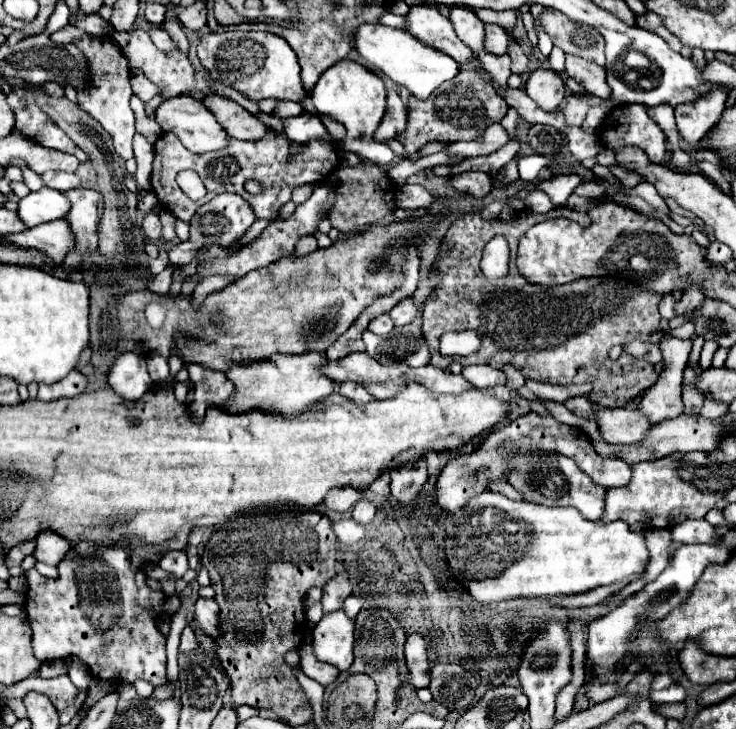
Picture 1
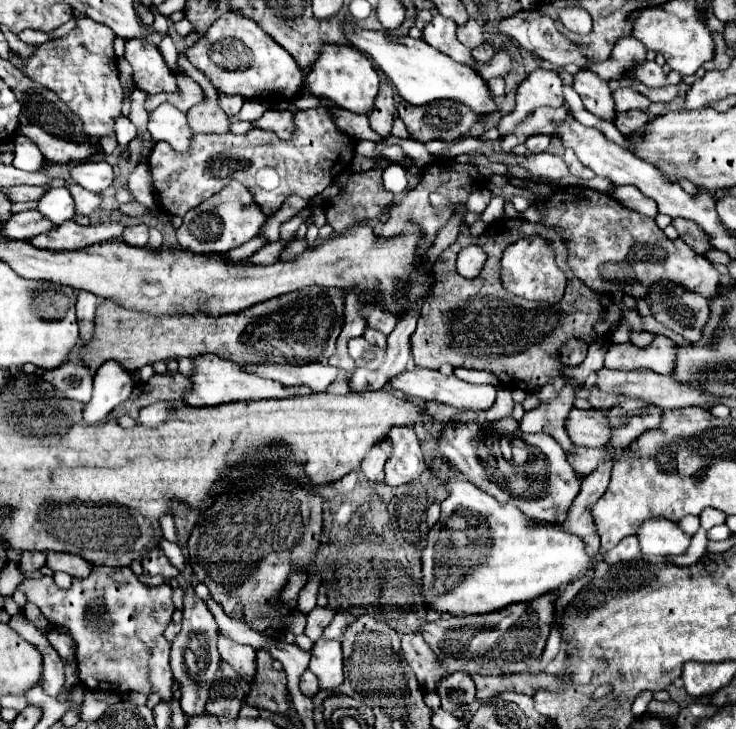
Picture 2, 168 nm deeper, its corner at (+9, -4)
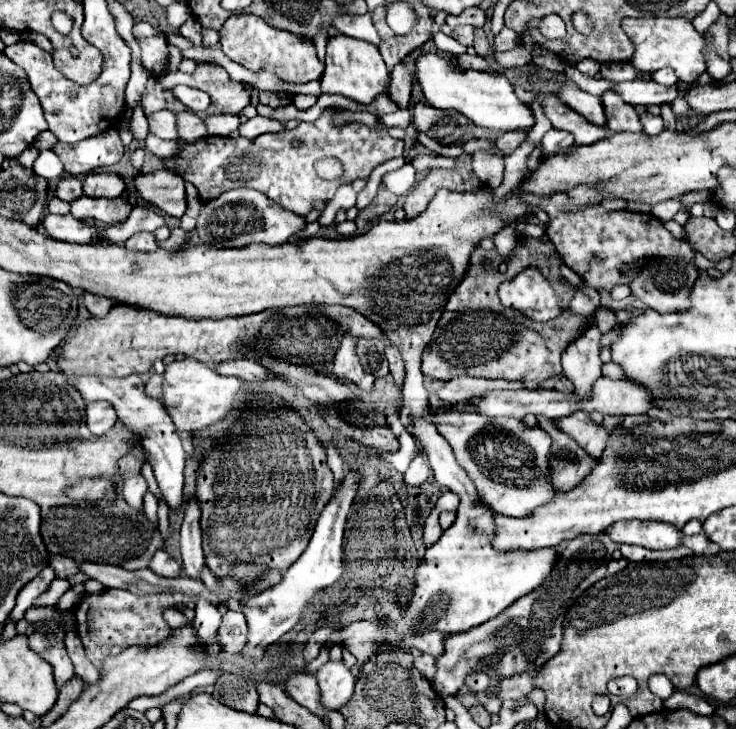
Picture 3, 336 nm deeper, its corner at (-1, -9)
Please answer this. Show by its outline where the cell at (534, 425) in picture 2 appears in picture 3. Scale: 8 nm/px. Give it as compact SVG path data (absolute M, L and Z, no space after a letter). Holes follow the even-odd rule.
M596 320L588 324L588 330L580 334L580 338L574 338L572 344L562 354L562 368L564 376L576 384L576 394L578 396L588 396L592 384L602 376L600 368L600 330L596 326Z

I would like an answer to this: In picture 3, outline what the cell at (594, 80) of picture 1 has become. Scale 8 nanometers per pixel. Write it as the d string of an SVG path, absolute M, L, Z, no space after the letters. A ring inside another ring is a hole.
M606 90L602 94L602 102L606 108L606 118L608 118L608 130L610 132L642 132L642 122L634 106L628 106L620 94Z

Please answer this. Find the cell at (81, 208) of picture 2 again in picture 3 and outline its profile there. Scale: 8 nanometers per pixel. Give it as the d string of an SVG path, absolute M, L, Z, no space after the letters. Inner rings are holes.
M92 172L84 178L84 194L90 198L116 198L128 188L128 182L116 172Z

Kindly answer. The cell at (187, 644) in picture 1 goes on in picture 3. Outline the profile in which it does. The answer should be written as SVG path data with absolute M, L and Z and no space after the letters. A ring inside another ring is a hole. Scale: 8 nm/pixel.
M176 608L165 610L163 613L163 618L171 629L180 628L188 623L186 617Z

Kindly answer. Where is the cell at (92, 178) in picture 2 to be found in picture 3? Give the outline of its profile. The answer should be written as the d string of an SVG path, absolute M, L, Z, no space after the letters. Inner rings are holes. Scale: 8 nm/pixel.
M162 168L150 174L140 174L134 180L134 186L146 204L156 206L176 218L184 216L188 208L184 178L180 178L180 174L176 174L174 170Z

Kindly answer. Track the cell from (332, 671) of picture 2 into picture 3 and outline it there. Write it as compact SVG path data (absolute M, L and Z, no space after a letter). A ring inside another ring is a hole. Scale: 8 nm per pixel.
M326 662L316 672L318 688L320 688L320 704L324 710L340 710L354 692L352 672L344 666L344 662Z

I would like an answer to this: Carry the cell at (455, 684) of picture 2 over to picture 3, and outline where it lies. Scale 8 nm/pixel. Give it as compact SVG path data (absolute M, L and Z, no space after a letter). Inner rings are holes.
M476 672L476 674L468 674L466 686L468 686L472 692L482 692L482 690L488 688L488 682L490 682L490 678L488 678L486 674Z

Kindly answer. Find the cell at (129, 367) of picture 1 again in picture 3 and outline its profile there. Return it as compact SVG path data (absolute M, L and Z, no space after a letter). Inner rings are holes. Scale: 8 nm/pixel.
M86 402L86 426L94 436L106 434L118 422L116 410L108 402Z

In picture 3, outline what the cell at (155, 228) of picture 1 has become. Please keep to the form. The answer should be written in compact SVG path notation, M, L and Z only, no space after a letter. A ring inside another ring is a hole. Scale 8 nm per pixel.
M142 232L142 234L134 234L130 240L126 240L124 246L128 250L136 250L136 252L152 252L158 248L158 242L156 242L154 234Z

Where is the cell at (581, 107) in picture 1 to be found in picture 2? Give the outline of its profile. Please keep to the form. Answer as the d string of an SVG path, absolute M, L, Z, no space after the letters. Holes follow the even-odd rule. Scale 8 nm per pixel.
M540 107L540 109L536 109L510 135L502 137L502 151L510 153L510 149L514 145L524 143L530 135L536 135L536 133L558 137L558 125L562 125L562 121L566 121L566 117L568 117L568 113L564 107L558 107L558 109Z

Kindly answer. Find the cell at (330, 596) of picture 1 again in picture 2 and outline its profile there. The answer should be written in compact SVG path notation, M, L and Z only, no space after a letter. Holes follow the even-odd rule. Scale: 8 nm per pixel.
M326 605L326 607L314 607L314 609L306 615L308 623L306 623L304 633L306 633L312 641L316 641L318 637L322 637L322 631L326 629L326 625L330 625L334 613L336 613L336 609L334 609L332 605Z

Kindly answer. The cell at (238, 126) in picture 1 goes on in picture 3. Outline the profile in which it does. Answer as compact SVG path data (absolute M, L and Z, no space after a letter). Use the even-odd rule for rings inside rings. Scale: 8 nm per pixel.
M190 110L176 114L176 132L178 132L178 138L184 142L196 142L208 134L202 118L192 114Z

